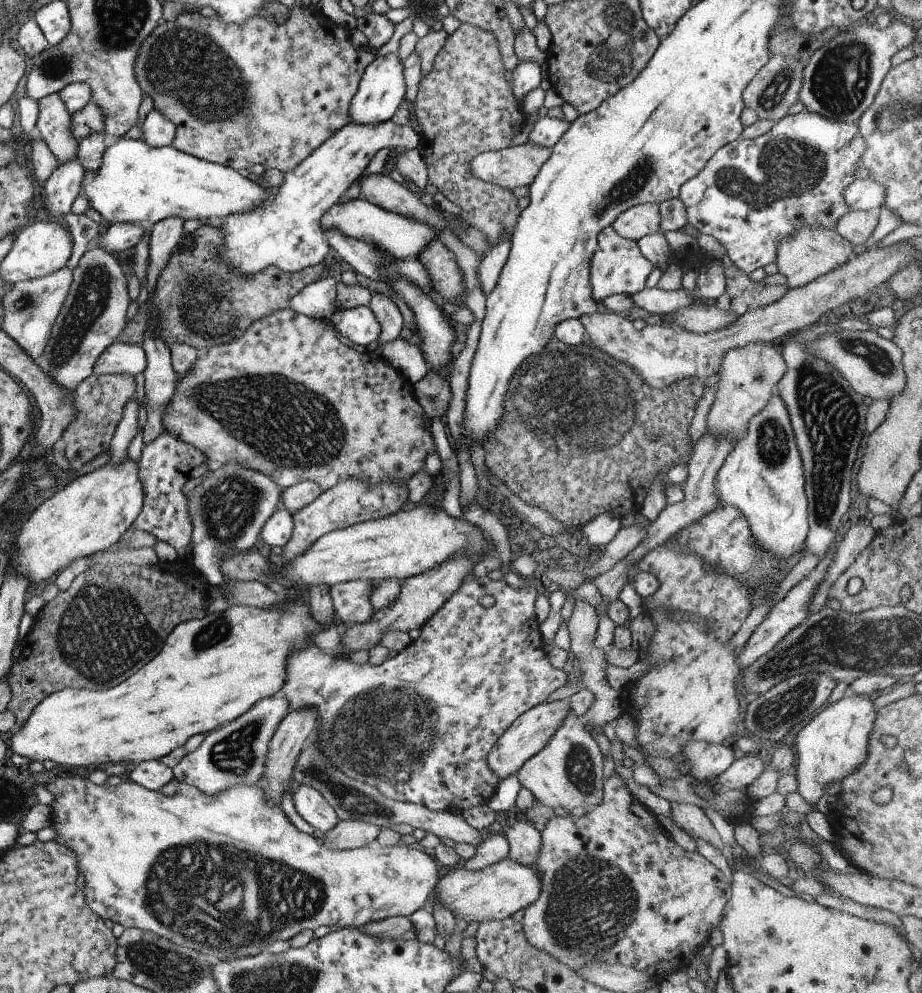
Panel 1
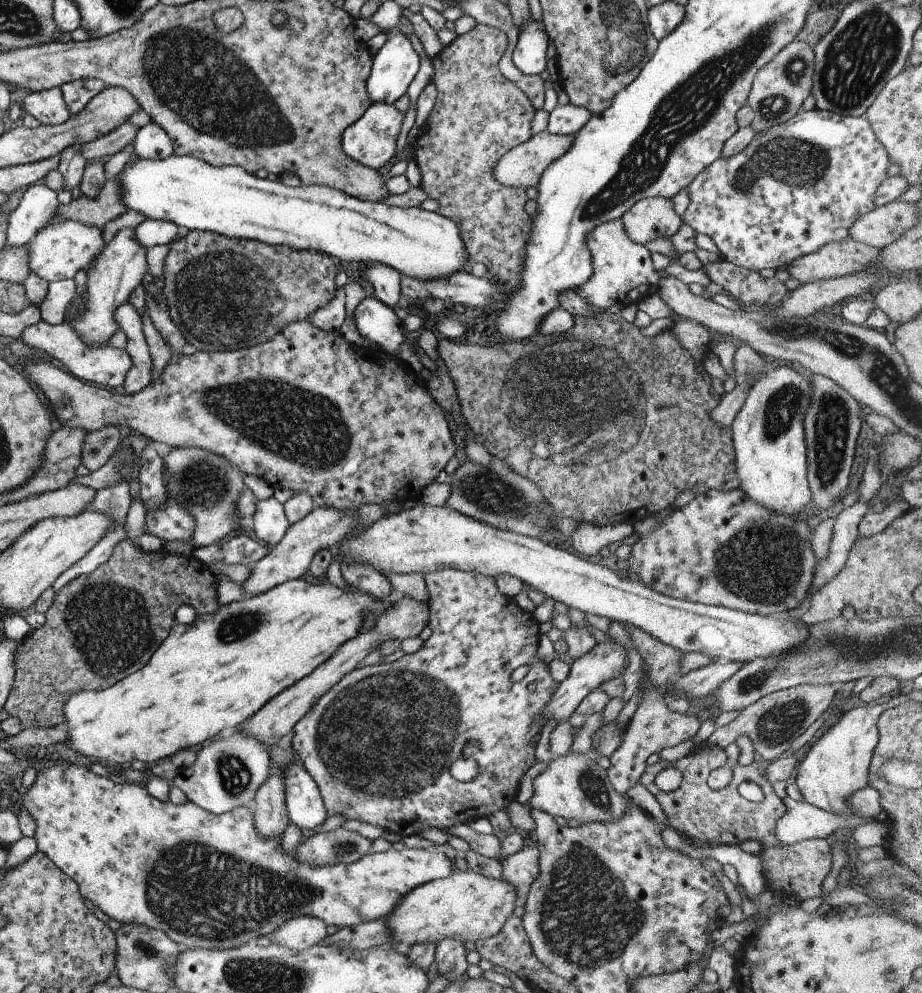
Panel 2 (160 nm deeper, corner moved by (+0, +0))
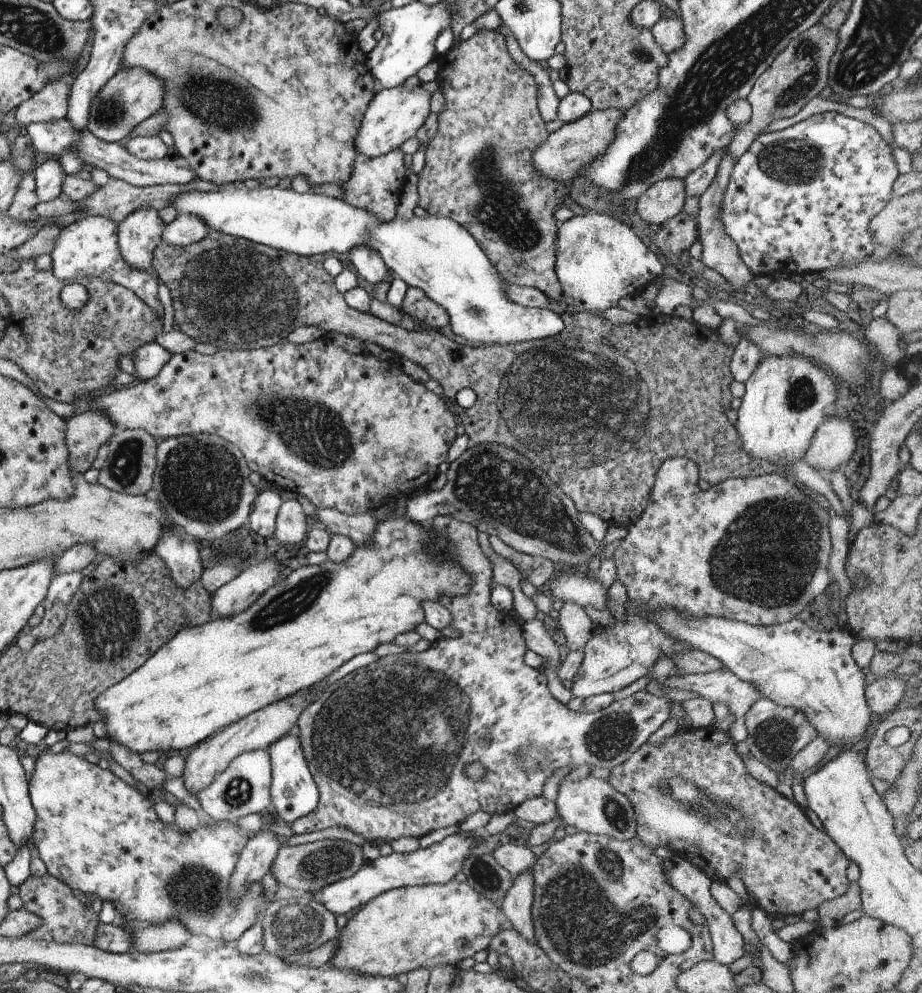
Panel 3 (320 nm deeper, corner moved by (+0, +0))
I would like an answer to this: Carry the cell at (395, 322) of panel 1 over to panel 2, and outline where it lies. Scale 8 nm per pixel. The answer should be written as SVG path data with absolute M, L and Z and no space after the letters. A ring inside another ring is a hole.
M367 263L361 268L365 280L373 287L374 297L389 308L395 306L402 293L400 274L381 263Z

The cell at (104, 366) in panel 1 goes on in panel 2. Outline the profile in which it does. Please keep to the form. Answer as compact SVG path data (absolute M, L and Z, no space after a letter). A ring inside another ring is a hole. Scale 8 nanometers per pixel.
M40 320L37 324L25 326L21 331L20 340L24 344L47 352L47 354L53 356L55 363L88 384L117 388L117 386L122 385L124 374L131 366L131 359L124 350L112 347L86 347L82 340L77 338L74 328L67 322L49 325L45 321Z

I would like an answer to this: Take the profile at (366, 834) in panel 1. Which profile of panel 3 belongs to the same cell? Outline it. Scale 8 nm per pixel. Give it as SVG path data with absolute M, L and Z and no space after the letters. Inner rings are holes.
M321 839L295 846L280 846L270 866L271 876L277 887L295 892L315 893L328 884L349 878L364 862L361 846L339 840Z

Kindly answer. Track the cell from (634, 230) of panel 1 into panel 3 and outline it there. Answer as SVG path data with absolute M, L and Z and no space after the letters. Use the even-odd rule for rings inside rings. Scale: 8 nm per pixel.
M669 177L654 182L637 199L636 212L649 224L664 224L682 210L686 198L684 178Z

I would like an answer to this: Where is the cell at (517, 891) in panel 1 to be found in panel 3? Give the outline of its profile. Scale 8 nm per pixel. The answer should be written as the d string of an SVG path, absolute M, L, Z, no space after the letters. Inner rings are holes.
M453 879L442 885L388 890L368 900L355 912L356 914L348 916L348 921L341 928L327 964L334 969L345 969L372 977L396 977L399 973L408 973L419 967L429 972L437 966L457 966L463 958L472 957L477 951L487 950L491 939L499 932L502 920L499 907L477 894L467 883L457 883Z

